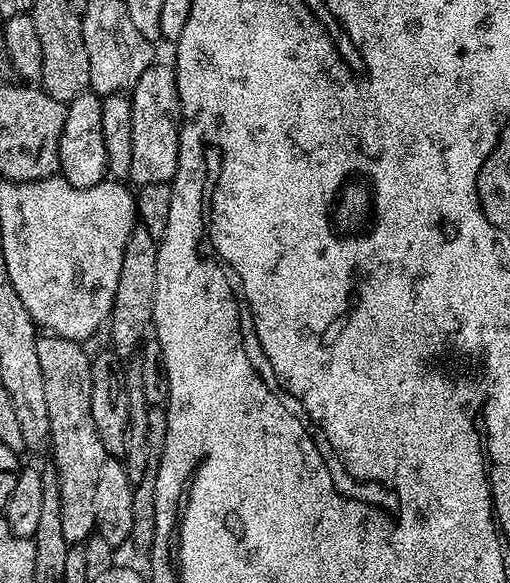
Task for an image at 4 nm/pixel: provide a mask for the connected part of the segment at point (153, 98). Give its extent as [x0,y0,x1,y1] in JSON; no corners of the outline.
[129,63,182,185]

